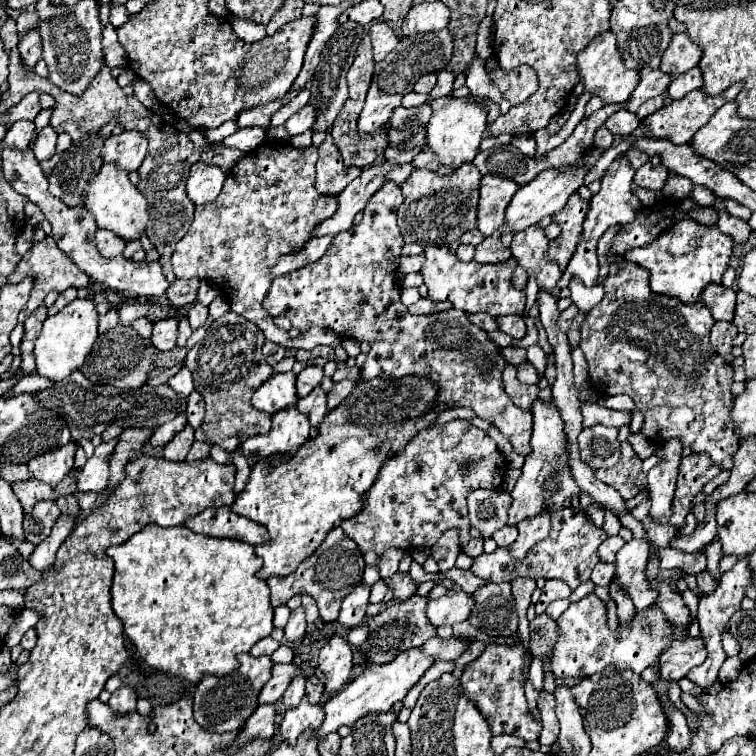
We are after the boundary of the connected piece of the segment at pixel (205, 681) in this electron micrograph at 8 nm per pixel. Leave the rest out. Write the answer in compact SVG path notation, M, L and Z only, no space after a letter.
M240 654L240 668L226 676L204 676L196 684L194 692L194 720L210 732L230 732L238 730L246 718L258 708L258 694L270 678L272 660L270 656L254 658L250 654Z

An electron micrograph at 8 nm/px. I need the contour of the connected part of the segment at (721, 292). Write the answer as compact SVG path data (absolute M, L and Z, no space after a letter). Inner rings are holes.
M722 284L706 286L702 292L704 304L712 310L714 320L726 320L730 322L734 316L734 304L736 304L736 290L724 288Z

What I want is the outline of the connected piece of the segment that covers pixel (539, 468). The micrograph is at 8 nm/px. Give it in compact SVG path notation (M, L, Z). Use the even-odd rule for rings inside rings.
M536 400L532 404L534 414L534 432L532 432L532 452L526 456L522 478L516 482L514 490L510 492L512 504L508 510L508 526L516 526L520 520L534 516L538 510L548 508L550 514L556 514L560 508L568 506L572 496L578 496L580 488L576 488L576 482L572 480L572 472L568 466L566 456L566 434L564 434L564 422L560 418L560 412L554 404L546 404Z

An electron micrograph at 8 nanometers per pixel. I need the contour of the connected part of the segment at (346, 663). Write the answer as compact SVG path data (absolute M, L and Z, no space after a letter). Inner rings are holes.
M332 636L324 648L320 650L318 656L318 668L324 672L324 696L336 694L344 684L352 680L352 668L354 668L354 658L348 642L344 638Z

